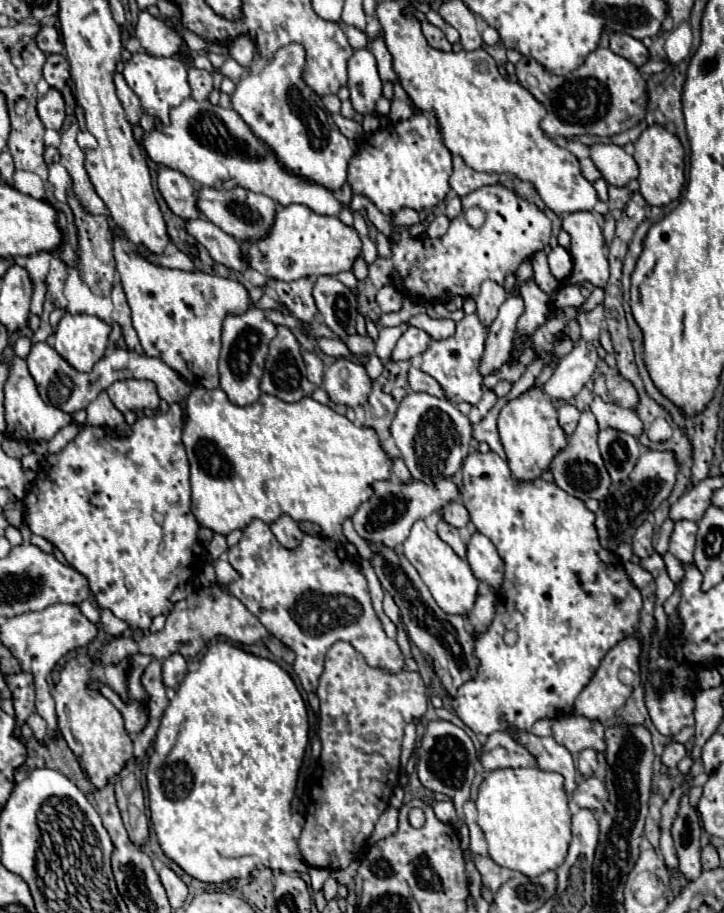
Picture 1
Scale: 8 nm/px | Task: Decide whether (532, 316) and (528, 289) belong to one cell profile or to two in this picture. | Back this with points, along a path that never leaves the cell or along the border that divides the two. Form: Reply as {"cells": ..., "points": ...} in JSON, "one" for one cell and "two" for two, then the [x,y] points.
{"cells":"one","points":[[534,304]]}

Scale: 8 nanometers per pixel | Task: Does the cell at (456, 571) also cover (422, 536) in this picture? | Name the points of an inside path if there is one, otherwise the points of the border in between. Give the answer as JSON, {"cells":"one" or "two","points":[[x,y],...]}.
{"cells":"one","points":[[437,557]]}

